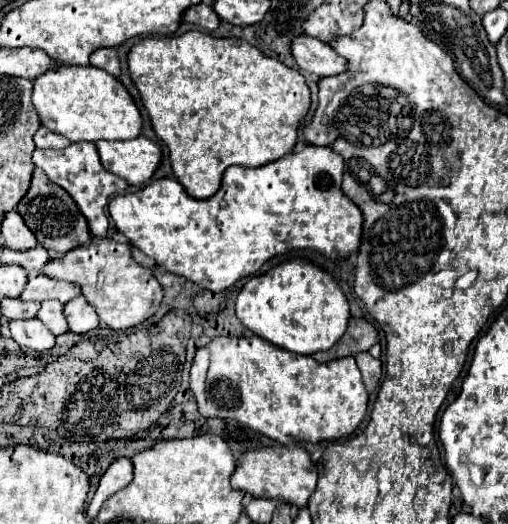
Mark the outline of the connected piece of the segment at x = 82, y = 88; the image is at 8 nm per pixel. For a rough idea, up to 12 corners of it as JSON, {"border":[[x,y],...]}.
{"border":[[104,69],[34,81],[42,125],[76,141],[134,139],[142,115]]}

